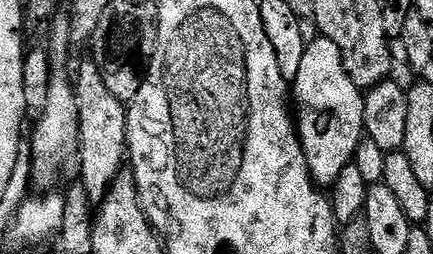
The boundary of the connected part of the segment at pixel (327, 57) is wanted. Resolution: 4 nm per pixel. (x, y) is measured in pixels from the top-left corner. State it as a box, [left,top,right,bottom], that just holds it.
[292,36,365,188]

